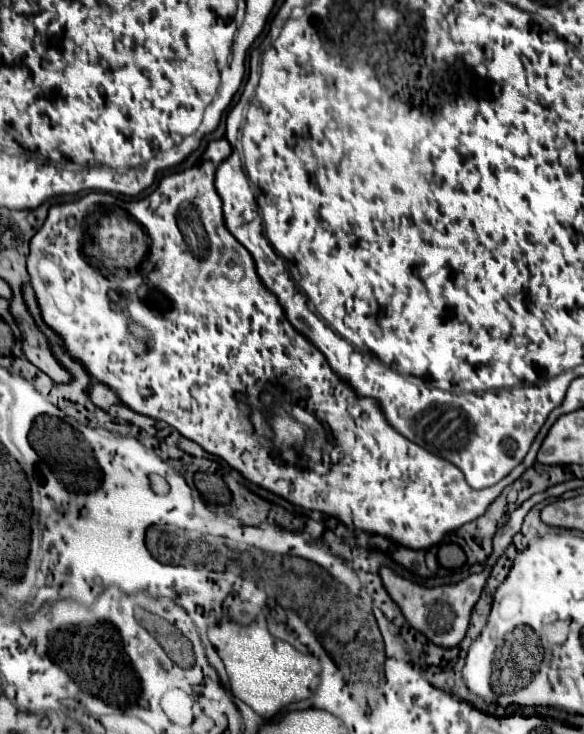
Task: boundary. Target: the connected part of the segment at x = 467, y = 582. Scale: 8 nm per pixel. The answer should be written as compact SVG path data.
M381 567L379 575L383 579L385 589L393 597L393 601L401 607L401 611L403 611L405 619L409 621L409 625L413 629L421 631L429 641L433 641L435 645L441 645L441 647L455 647L459 643L459 639L465 637L465 631L469 627L469 613L471 613L475 601L481 595L481 591L479 591L479 573L469 575L467 579L463 579L459 583L441 585L441 587L417 585L409 579L399 577L389 567Z

